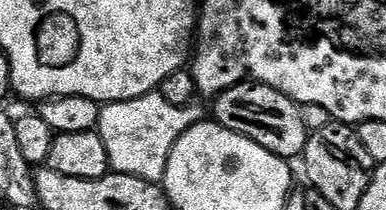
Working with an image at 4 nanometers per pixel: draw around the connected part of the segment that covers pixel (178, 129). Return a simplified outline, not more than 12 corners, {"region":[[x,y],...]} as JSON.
{"region":[[158,91],[109,101],[95,127],[111,172],[163,182],[202,120]]}

